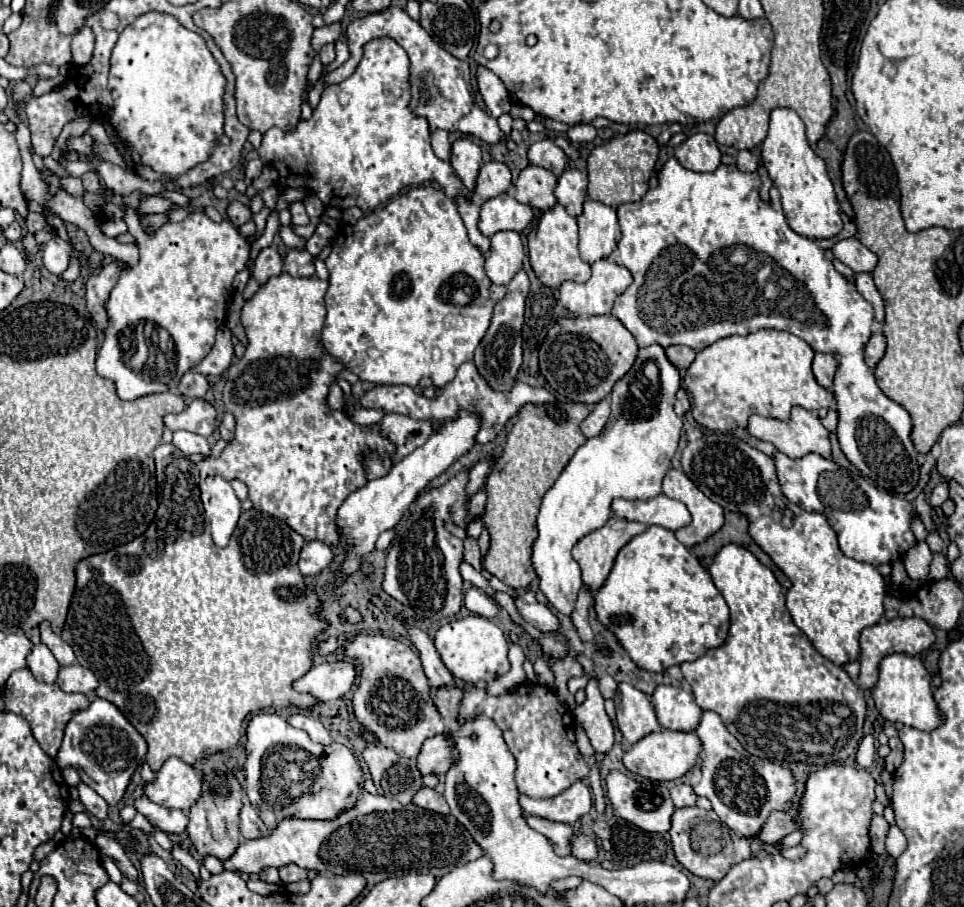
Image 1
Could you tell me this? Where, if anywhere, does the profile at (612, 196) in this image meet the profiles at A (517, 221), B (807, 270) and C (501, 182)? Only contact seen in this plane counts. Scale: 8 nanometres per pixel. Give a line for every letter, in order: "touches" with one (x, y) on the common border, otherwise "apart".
A: apart
B: touches (633, 201)
C: apart

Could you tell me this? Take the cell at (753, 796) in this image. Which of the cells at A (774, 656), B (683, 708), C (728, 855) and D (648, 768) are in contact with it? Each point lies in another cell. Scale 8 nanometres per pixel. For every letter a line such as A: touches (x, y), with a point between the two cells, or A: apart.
A: touches (737, 739)
B: touches (698, 721)
C: touches (729, 827)
D: touches (700, 742)

